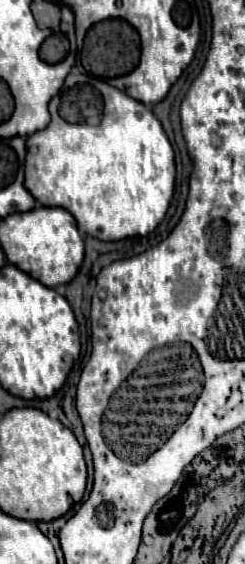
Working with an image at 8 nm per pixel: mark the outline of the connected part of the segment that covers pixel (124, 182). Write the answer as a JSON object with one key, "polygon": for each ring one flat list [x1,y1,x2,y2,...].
{"polygon":[[70,73,64,87,60,89,60,93,50,101,50,115,52,115,52,123,42,129,36,131,34,135,30,135,26,139,26,165,24,165,24,175,26,175,26,189,34,195,34,199,46,207,62,207,66,211,70,211,78,223,78,229,86,235,92,235,96,239,102,241,120,241,120,239,130,239,130,237,144,237,148,233,152,233,160,221,164,219,172,195,174,195,174,177,176,177,176,167,174,167,174,149,160,125,160,121,154,117,152,109,146,107,144,103,138,103,136,99,130,99,126,93,122,93,120,89,104,83,102,79,96,79,92,75,82,75,82,73]]}

